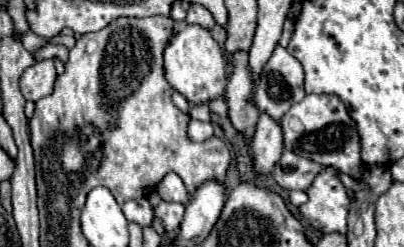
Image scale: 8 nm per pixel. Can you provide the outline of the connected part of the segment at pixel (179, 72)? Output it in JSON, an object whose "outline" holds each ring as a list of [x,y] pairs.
{"outline":[[[185,23],[175,31],[165,45],[165,77],[173,89],[177,89],[189,103],[207,103],[223,95],[227,87],[225,55],[219,43],[211,37],[211,31],[201,25]]]}

